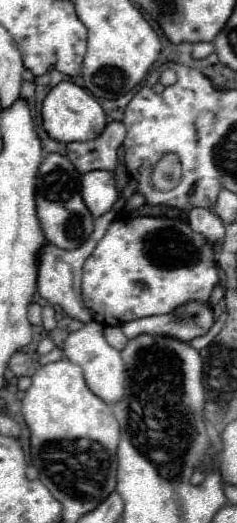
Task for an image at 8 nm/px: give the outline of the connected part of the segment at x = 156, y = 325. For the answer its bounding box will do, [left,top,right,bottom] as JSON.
[122,303,214,341]

